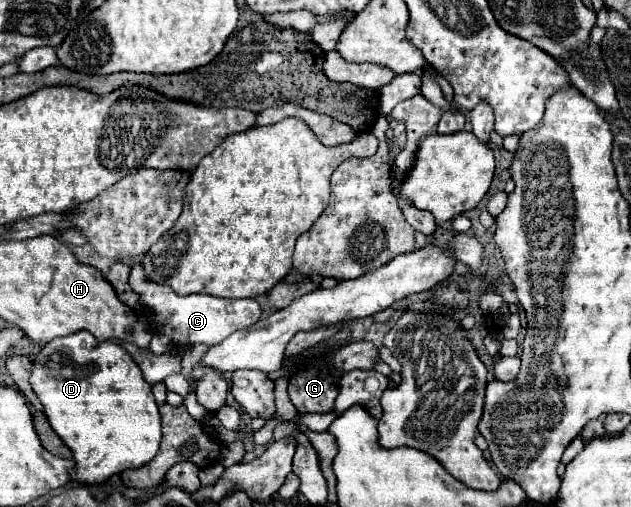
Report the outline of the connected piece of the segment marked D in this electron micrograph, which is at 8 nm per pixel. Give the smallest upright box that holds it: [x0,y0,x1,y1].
[29,332,163,484]

